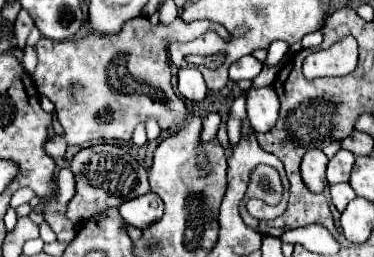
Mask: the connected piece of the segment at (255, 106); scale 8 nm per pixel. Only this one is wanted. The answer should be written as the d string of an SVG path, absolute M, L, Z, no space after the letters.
M272 86L250 90L248 92L248 120L254 132L268 132L272 124L276 124L276 116L280 112L280 102Z

